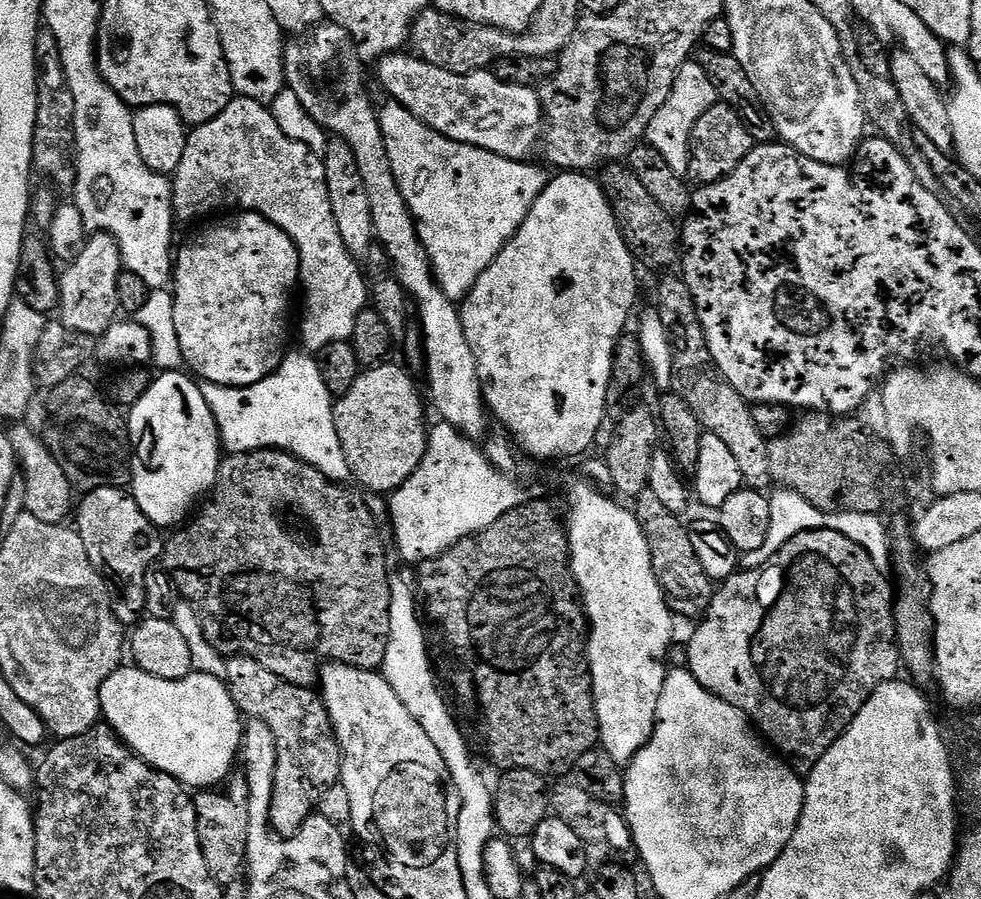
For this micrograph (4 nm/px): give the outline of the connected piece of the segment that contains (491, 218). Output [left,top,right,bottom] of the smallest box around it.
[416,148,549,302]

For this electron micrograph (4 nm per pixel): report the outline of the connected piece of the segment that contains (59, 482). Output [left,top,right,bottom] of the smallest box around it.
[7,422,74,524]

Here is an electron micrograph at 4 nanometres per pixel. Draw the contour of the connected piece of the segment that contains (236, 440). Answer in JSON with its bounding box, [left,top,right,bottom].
[204,351,352,481]

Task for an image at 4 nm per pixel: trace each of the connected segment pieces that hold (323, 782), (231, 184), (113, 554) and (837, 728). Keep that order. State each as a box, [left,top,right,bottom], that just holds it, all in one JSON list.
[[226,654,344,836],[172,95,370,353],[74,486,166,626],[686,528,902,762]]

